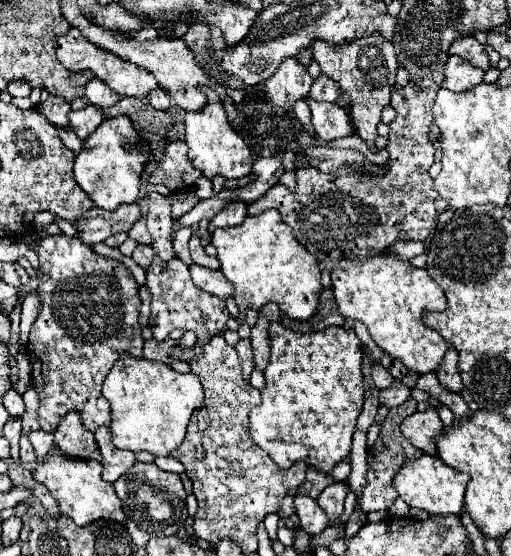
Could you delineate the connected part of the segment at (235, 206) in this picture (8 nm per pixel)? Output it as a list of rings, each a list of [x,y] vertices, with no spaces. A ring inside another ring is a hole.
[[[232,202],[220,214],[216,214],[214,220],[210,220],[208,232],[212,234],[216,228],[240,226],[240,222],[244,222],[244,218],[246,218],[246,204],[244,202]]]

